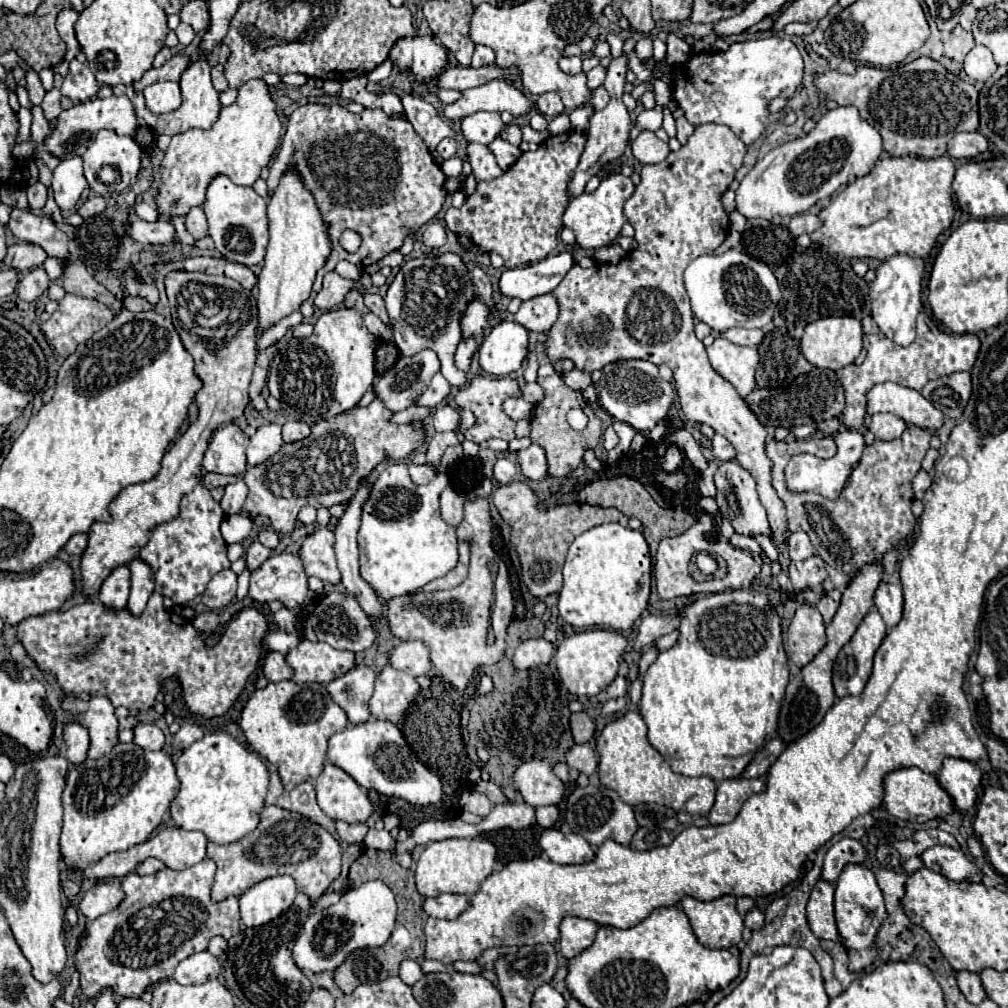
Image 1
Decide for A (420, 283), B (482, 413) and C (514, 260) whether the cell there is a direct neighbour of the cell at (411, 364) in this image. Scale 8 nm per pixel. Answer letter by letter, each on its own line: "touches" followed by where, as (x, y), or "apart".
A: touches (426, 349)
B: apart
C: apart

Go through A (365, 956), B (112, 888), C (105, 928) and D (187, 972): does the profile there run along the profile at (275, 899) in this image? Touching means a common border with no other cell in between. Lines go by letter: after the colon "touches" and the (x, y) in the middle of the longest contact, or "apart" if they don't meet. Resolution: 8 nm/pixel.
A: apart
B: apart
C: touches (239, 912)
D: apart

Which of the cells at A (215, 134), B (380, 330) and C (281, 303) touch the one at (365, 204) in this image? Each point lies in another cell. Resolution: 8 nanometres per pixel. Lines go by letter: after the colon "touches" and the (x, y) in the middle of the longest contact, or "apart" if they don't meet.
A: touches (278, 145)
B: apart
C: touches (319, 214)

